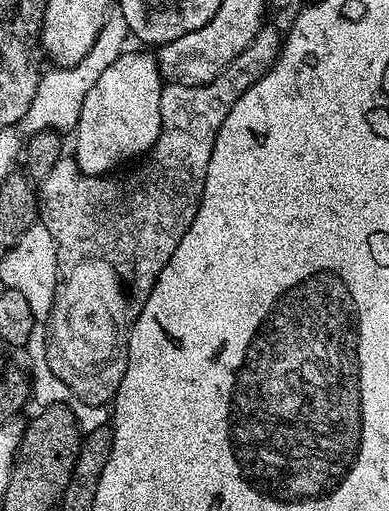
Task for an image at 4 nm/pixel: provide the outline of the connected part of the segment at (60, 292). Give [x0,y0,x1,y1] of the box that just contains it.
[39,26,283,405]

